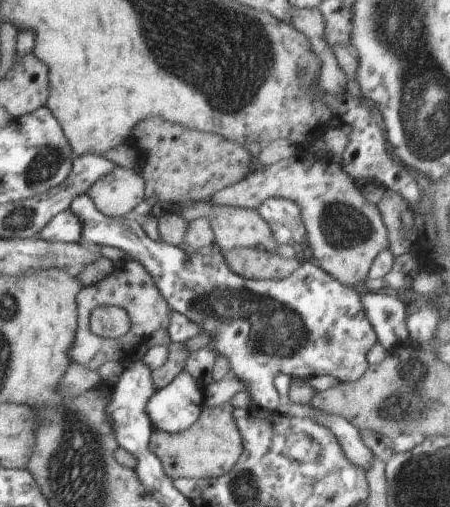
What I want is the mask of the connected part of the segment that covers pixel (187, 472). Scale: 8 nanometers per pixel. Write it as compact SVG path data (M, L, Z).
M229 405L203 406L199 417L181 433L155 428L149 447L161 460L164 472L172 481L177 478L212 478L227 473L238 462L242 452L242 437Z

